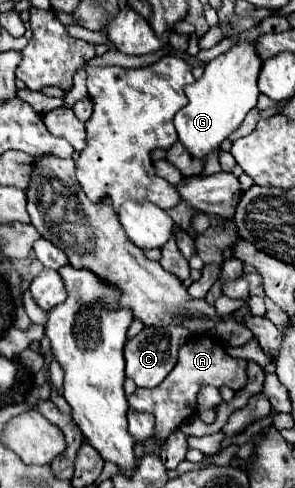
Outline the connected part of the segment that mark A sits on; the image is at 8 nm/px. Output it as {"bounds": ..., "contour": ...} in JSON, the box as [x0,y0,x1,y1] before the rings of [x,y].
{"bounds":[128,335,246,453],"contour":[[[202,335],[202,339],[190,341],[182,345],[182,351],[178,351],[178,363],[170,371],[170,375],[154,389],[136,389],[128,397],[128,405],[134,411],[148,411],[156,415],[156,431],[150,441],[146,441],[146,453],[156,453],[158,448],[156,442],[165,441],[166,437],[180,427],[180,423],[192,415],[196,415],[196,395],[200,387],[214,385],[222,387],[228,385],[234,391],[242,389],[246,383],[246,361],[234,359],[226,355],[224,345],[220,345],[214,337]]]}

